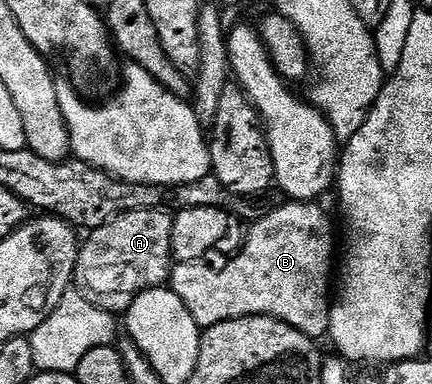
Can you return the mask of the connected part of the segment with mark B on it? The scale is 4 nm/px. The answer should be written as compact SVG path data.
M290 201L289 203L285 203L286 205L282 205L279 207L279 209L274 209L271 211L270 214L267 215L267 217L262 217L259 219L258 222L255 223L254 226L249 226L248 232L245 234L244 240L242 242L242 248L238 250L237 253L233 254L229 258L230 261L227 263L226 266L223 267L223 269L213 269L212 266L206 265L210 263L203 263L202 261L179 261L177 264L173 266L170 270L170 279L168 282L169 288L174 289L176 291L176 295L180 295L180 299L184 299L184 307L188 307L188 311L192 315L192 319L196 319L196 323L199 327L201 327L203 330L208 330L216 323L224 323L228 319L240 319L241 317L275 317L276 319L280 319L284 323L288 323L292 327L296 327L296 331L300 331L304 335L308 335L309 337L313 337L315 339L322 339L327 336L330 332L330 306L332 304L332 281L330 285L330 272L335 272L336 269L336 245L334 249L334 225L332 222L330 222L330 217L328 214L325 213L324 210L321 209L320 206L318 206L318 203L315 203L314 201Z

